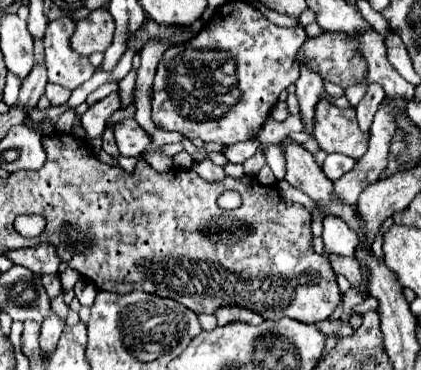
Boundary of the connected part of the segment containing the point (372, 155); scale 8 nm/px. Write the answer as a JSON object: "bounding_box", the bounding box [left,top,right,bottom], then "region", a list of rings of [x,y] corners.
{"bounding_box":[335,97,405,203],"region":[[[387,97],[383,103],[381,103],[381,109],[377,111],[375,115],[375,121],[373,121],[373,127],[371,127],[371,137],[369,137],[369,149],[367,153],[355,163],[355,167],[345,173],[341,179],[335,181],[335,193],[345,201],[345,203],[357,203],[357,195],[361,195],[361,191],[365,187],[369,187],[369,183],[375,183],[381,179],[381,173],[387,169],[387,159],[389,159],[389,147],[391,147],[391,141],[397,133],[397,119],[393,119],[393,111],[389,111],[389,107],[401,107],[401,111],[405,111],[405,103],[401,103],[399,97]]]}

